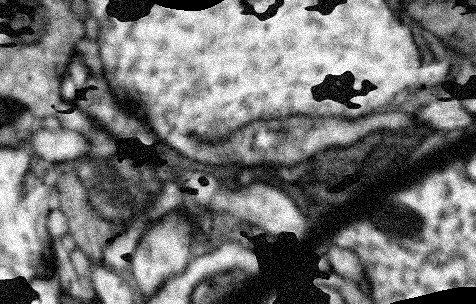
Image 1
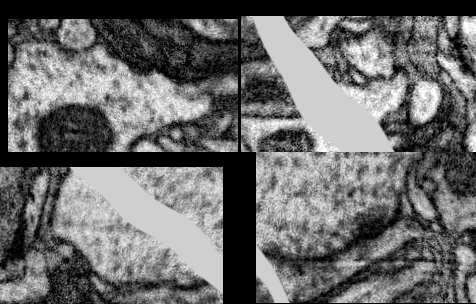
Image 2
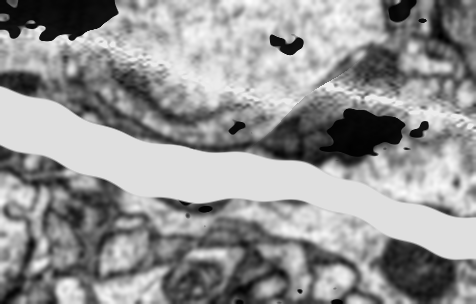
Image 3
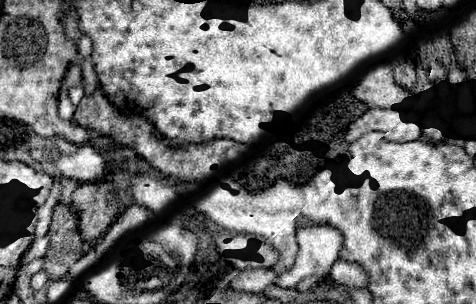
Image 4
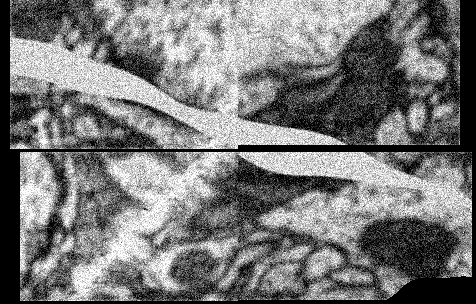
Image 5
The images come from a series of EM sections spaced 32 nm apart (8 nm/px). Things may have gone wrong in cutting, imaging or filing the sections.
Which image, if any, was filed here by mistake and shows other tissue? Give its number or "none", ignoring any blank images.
none

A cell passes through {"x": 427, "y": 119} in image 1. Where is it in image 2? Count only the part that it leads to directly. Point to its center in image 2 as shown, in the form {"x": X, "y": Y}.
{"x": 34, "y": 286}

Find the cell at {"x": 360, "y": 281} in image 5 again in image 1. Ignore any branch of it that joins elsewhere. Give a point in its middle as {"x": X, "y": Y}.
{"x": 348, "y": 265}

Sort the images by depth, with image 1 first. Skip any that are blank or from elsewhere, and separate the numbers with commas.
1, 4, 3, 2, 5

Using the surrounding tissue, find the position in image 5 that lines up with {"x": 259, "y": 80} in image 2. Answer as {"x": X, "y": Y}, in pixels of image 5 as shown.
{"x": 229, "y": 205}

